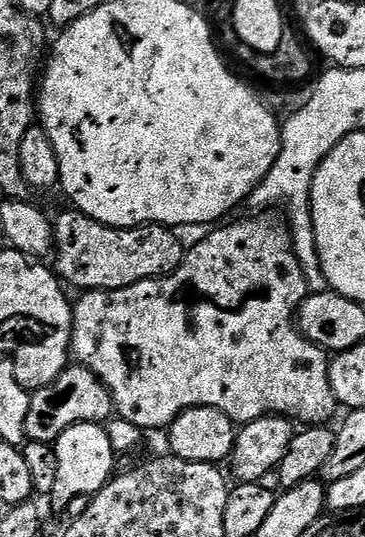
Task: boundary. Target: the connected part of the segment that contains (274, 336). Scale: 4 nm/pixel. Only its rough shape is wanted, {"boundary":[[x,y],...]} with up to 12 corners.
{"boundary":[[276,214],[88,290],[72,351],[117,417],[338,411]]}

